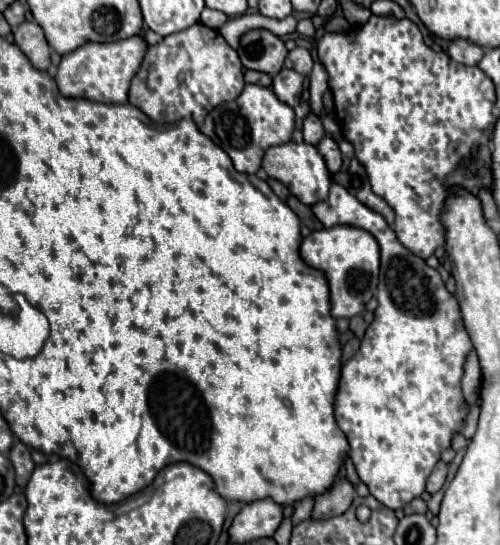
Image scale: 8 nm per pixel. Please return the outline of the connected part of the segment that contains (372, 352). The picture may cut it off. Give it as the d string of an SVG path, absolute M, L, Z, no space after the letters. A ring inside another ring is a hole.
M335 181L331 183L329 197L321 203L315 203L311 209L325 227L359 227L369 231L379 241L379 305L375 309L373 323L367 327L365 337L361 339L359 353L355 353L341 369L334 413L339 429L349 441L349 457L357 469L359 479L369 487L371 495L377 501L385 503L389 509L401 509L425 491L427 477L441 459L441 451L451 447L453 437L461 431L461 423L467 419L467 403L461 391L461 377L473 345L463 327L457 297L447 291L439 271L429 267L425 259L413 255L407 247L403 247L395 231L379 213L359 203L355 195L351 195L343 185Z

